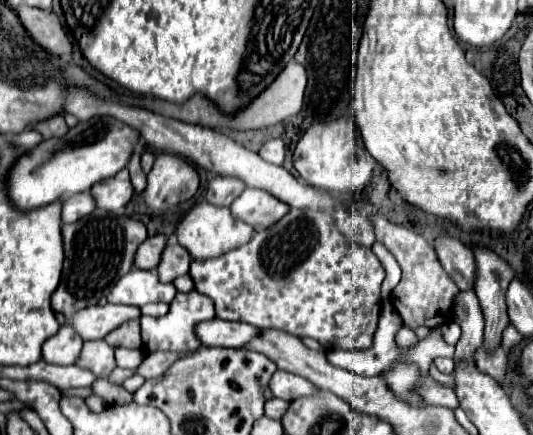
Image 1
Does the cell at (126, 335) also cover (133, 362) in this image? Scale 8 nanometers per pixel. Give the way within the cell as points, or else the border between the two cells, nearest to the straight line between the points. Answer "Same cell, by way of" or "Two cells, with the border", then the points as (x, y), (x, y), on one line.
Two cells, with the border (115, 349), (118, 349), (119, 347), (129, 349), (142, 349)

